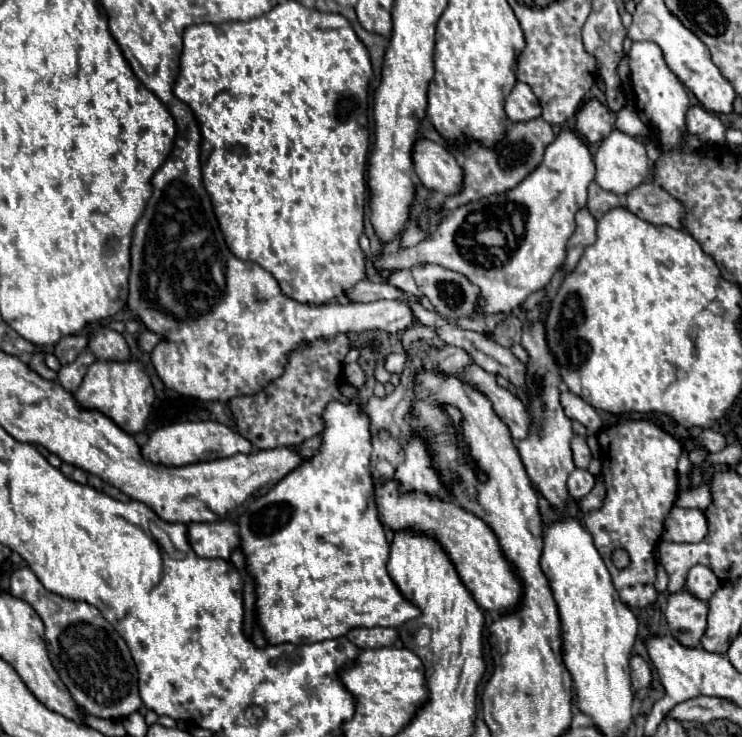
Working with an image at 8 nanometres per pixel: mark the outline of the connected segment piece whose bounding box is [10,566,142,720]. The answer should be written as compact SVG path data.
M28 566L12 574L10 594L28 602L42 618L52 666L80 708L96 718L110 720L122 720L128 714L140 710L142 700L138 694L136 664L124 638L114 630L114 626L110 626L110 622L106 622L98 608L48 592Z

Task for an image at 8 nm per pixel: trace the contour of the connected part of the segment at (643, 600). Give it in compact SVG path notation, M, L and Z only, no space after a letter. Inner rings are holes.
M620 422L600 430L600 462L606 498L598 510L582 516L586 528L594 536L594 544L604 558L620 600L628 608L646 608L656 602L656 558L654 550L664 532L664 522L678 496L678 458L682 444L652 422ZM614 548L624 548L630 556L626 568L616 568L610 562Z

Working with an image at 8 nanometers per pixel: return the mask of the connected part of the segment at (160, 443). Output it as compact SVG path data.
M208 420L208 422L180 422L180 424L164 426L164 428L156 430L150 436L148 444L142 448L142 454L144 454L146 460L150 460L154 464L162 464L162 466L194 464L194 462L210 460L210 458L218 456L218 452L224 452L224 458L234 456L238 452L250 454L252 452L252 444L244 436L240 436L238 432L230 430L228 426Z

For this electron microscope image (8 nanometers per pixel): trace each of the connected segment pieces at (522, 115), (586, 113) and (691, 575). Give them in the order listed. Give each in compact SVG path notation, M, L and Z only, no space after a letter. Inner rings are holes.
M516 82L512 92L506 96L504 110L510 122L526 122L540 116L540 102L530 86L526 86L524 82Z
M598 100L586 102L584 108L576 114L576 130L592 144L604 140L614 130L614 122L616 114Z
M698 564L688 572L686 590L690 590L700 600L708 600L718 590L718 586L722 586L722 582L708 566Z

